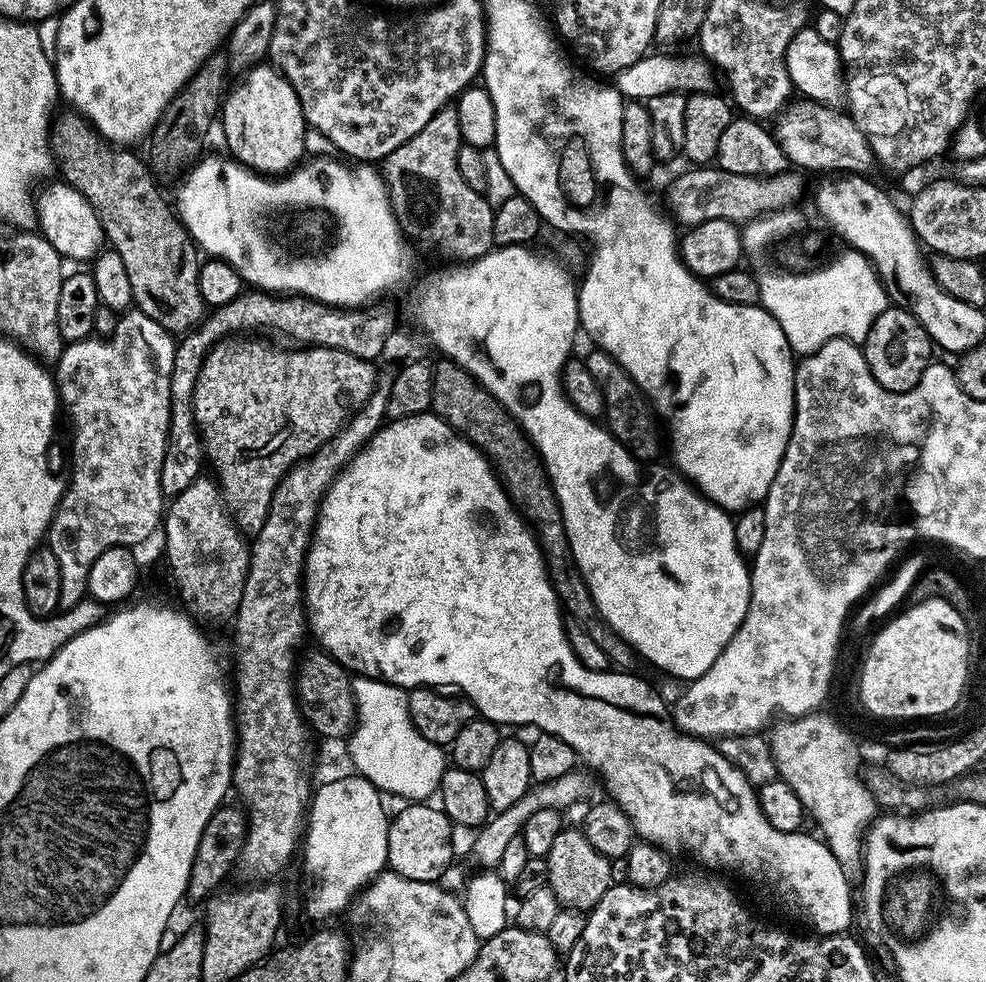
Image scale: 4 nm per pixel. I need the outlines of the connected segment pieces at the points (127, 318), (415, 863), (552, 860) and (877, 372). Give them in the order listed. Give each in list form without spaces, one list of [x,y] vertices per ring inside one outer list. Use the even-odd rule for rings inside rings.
[[[129,310],[119,317],[116,329],[112,332],[112,341],[109,344],[103,344],[97,338],[85,338],[79,342],[72,342],[65,347],[64,355],[60,357],[59,367],[73,368],[80,375],[80,393],[76,396],[76,405],[72,408],[72,481],[66,484],[63,489],[60,503],[56,513],[52,515],[52,523],[48,526],[46,533],[46,546],[58,558],[58,570],[60,571],[60,598],[59,607],[67,610],[73,608],[75,604],[88,596],[88,579],[90,570],[94,562],[108,548],[117,546],[137,546],[152,531],[159,529],[162,524],[162,513],[166,508],[166,497],[160,490],[160,471],[162,470],[162,458],[168,448],[168,429],[172,422],[172,410],[174,400],[172,401],[172,380],[168,375],[171,374],[172,368],[177,367],[176,349],[177,345],[172,344],[173,337],[154,318],[142,314],[139,310]]]
[[[408,802],[397,816],[391,817],[388,826],[388,863],[391,871],[408,880],[439,881],[441,874],[453,863],[452,831],[454,825],[439,807],[431,808],[428,802]]]
[[[565,827],[554,838],[554,846],[550,846],[546,857],[548,863],[547,887],[551,888],[556,900],[565,909],[575,910],[580,914],[595,908],[596,903],[606,894],[606,890],[613,885],[610,866],[612,861],[608,857],[598,854],[584,837],[579,827]]]
[[[907,307],[888,308],[880,313],[877,311],[868,337],[862,341],[862,351],[870,366],[870,374],[874,374],[876,381],[891,392],[909,392],[934,360],[932,339],[921,326],[920,319]]]

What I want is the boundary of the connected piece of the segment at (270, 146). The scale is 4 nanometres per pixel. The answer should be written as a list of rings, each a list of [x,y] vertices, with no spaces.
[[[257,66],[253,68],[251,72],[247,73],[241,80],[244,81],[241,82],[240,88],[234,89],[229,96],[227,93],[226,99],[222,104],[222,120],[224,116],[224,140],[228,143],[229,150],[233,152],[229,153],[231,153],[239,163],[243,164],[244,167],[251,168],[252,171],[257,174],[272,174],[268,172],[282,172],[278,174],[287,173],[284,171],[286,171],[287,168],[294,167],[295,164],[299,162],[300,156],[303,157],[305,155],[304,133],[306,131],[306,121],[304,119],[304,112],[300,109],[300,100],[296,97],[296,91],[293,90],[290,81],[285,80],[284,77],[276,71],[275,67],[272,66]]]

